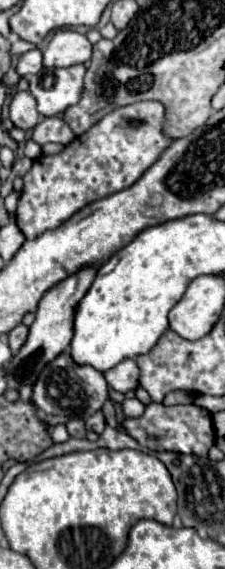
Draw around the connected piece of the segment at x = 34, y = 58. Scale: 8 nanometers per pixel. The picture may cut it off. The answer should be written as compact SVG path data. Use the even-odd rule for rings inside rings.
M32 49L32 51L24 53L24 55L20 57L18 67L16 67L16 71L18 71L20 77L34 75L34 73L38 73L40 69L42 69L42 53L40 53L38 49Z

